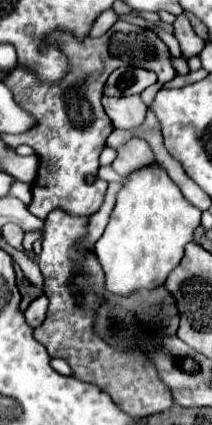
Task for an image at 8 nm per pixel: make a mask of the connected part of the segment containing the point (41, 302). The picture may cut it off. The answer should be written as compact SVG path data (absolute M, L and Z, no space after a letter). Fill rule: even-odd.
M41 295L37 299L33 299L25 311L25 319L31 327L39 327L45 321L45 313L47 313L47 297Z

